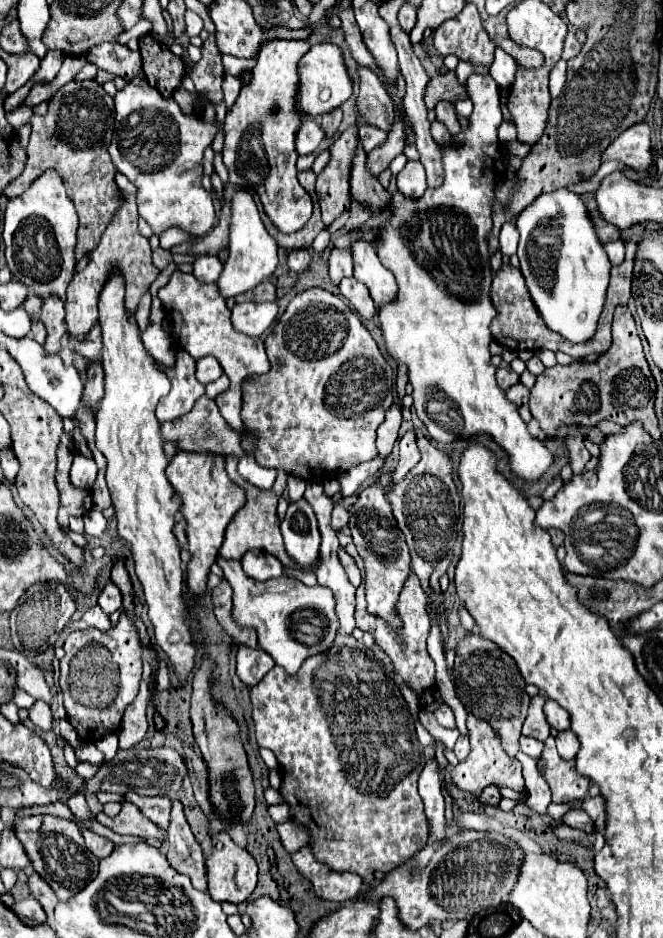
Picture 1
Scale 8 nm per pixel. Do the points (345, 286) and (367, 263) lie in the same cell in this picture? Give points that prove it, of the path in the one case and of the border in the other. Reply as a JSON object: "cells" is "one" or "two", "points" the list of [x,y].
{"cells":"two","points":[[353,277],[367,286],[370,296],[378,308]]}

